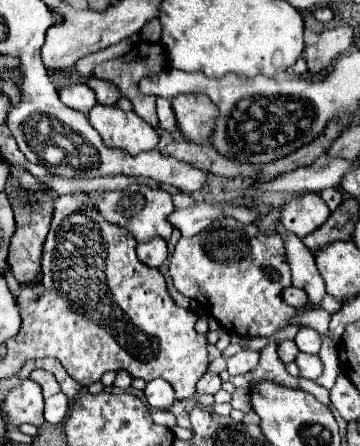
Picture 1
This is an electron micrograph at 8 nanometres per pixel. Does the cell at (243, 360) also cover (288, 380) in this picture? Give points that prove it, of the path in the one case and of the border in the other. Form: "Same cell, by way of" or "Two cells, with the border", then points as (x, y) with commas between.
Two cells, with the border (238, 376), (248, 374), (258, 366), (260, 358), (259, 352)

